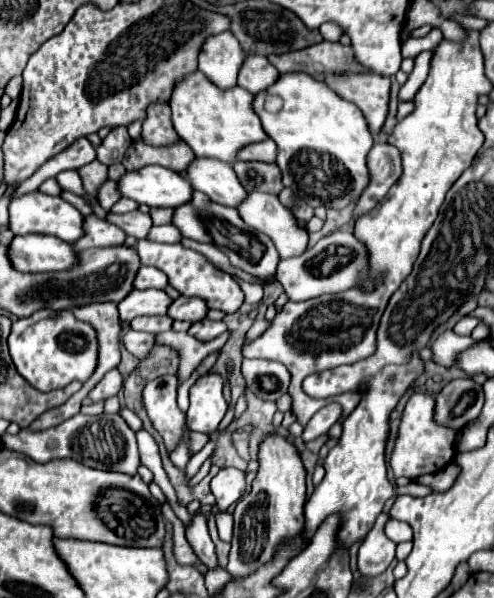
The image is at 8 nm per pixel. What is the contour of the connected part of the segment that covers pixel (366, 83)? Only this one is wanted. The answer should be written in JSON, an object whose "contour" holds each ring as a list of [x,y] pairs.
{"contour":[[[326,73],[324,81],[334,93],[364,113],[372,135],[380,131],[388,113],[390,79],[376,73]]]}

